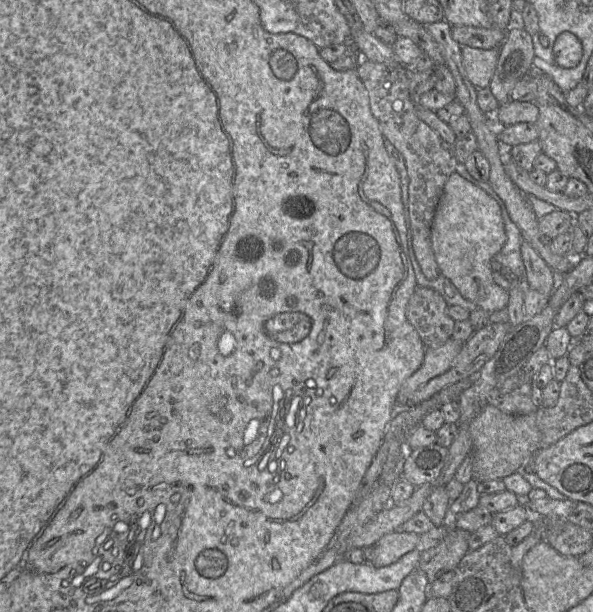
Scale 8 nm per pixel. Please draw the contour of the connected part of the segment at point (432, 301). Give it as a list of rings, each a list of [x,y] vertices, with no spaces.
[[[416,286],[407,305],[406,316],[426,348],[439,347],[451,337],[455,321],[448,315],[448,307],[435,290]]]

